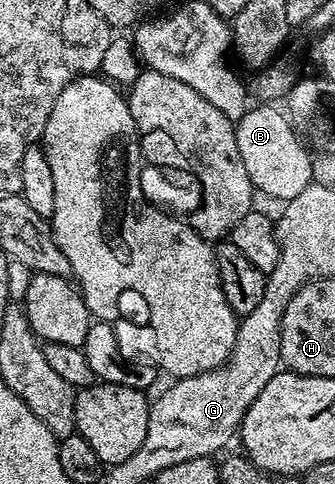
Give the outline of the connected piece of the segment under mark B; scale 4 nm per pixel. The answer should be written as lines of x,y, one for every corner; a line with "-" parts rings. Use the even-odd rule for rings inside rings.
268,103
257,106
249,108
235,122
238,151
241,152
242,163
245,164
253,188
257,192
262,191
274,199
281,199
281,202
287,203
313,184
315,177
311,152
283,110
280,112
276,109
277,106
-
290,170
292,174
284,172

